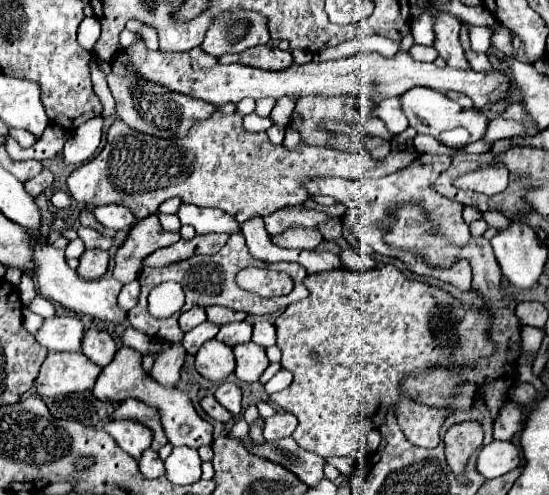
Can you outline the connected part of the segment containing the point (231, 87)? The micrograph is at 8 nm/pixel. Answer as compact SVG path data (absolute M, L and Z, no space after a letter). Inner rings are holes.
M135 33L137 39L133 45L119 51L119 55L111 63L111 71L115 75L139 75L139 79L153 81L161 87L167 87L169 91L189 95L207 103L213 103L215 107L221 107L225 103L239 103L245 97L259 99L259 97L307 97L307 95L387 95L397 97L405 93L411 87L429 87L435 91L461 91L467 97L473 99L474 108L480 110L489 101L503 99L505 91L509 89L509 79L501 71L493 73L477 73L477 71L459 71L451 67L435 67L433 63L419 63L413 61L409 53L397 53L395 57L387 59L379 53L357 53L347 59L337 61L311 61L305 65L291 65L287 71L263 71L253 69L247 65L221 65L217 57L205 53L201 47L193 47L185 53L165 53L165 51L151 51L145 47L145 41L141 33ZM127 63L133 63L133 69L127 67Z

